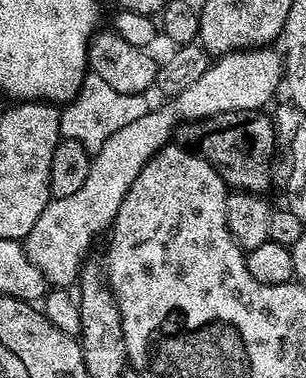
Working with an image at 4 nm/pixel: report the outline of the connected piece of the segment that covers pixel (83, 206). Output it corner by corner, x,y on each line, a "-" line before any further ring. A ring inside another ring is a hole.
277,48
236,49
217,58
208,65
204,75
192,83
192,87
163,100
159,109
151,108
97,148
90,163
88,179
84,179
80,191
67,197
53,198
44,207
40,219
36,219
36,227
32,227
24,239
28,259
40,267
51,286
73,286
82,274
82,266
91,256
94,240
113,226
120,203
124,203
124,195
128,195
132,183
136,183
136,175
144,171
148,162
165,145
171,144
179,125
232,111
265,110
283,81
284,57

